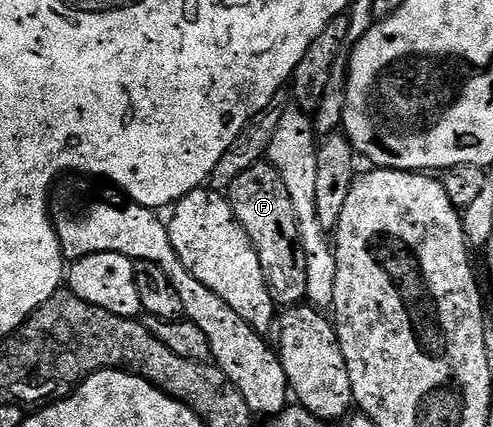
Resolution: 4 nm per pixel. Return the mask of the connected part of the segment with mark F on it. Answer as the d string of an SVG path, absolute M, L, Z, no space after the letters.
M267 162L250 166L242 170L238 178L234 178L234 182L226 190L226 195L232 203L238 222L256 247L258 262L262 262L264 277L277 305L295 306L301 303L308 295L308 256L300 244L298 218L294 214L294 206L286 190L286 182L282 182L278 170L274 170L274 166Z

